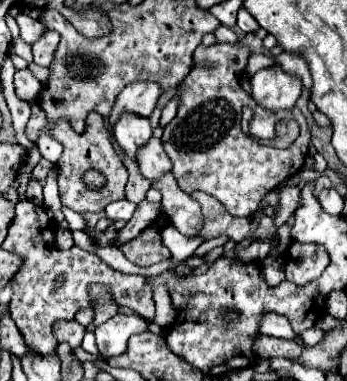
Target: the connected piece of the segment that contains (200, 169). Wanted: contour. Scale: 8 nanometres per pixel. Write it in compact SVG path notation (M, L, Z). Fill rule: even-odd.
M200 45L194 51L196 67L180 83L180 105L176 117L164 127L162 143L174 163L174 177L184 193L204 191L226 205L234 217L252 217L260 199L302 169L310 147L310 131L298 107L282 113L282 119L298 119L300 135L288 149L254 143L240 127L242 107L250 105L250 95L240 87L240 75L248 65L252 49L248 45ZM208 61L212 69L200 63Z

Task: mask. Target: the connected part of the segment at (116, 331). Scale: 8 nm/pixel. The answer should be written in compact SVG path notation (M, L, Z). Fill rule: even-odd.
M114 315L106 323L96 327L96 345L104 359L124 355L128 347L128 339L136 333L148 331L150 321L140 315Z

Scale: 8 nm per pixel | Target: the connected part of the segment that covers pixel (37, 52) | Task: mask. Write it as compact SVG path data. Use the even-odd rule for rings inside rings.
M44 31L44 35L36 43L32 43L34 63L48 67L54 59L54 51L56 51L58 41L60 41L60 35L56 31Z

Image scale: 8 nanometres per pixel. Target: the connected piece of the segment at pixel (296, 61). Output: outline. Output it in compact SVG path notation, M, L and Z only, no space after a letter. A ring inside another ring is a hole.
M284 51L276 57L276 63L286 71L286 73L292 73L292 75L298 75L302 81L304 81L304 89L310 93L310 87L312 87L312 77L310 71L308 71L308 63L306 59L300 55L300 53L289 53Z

